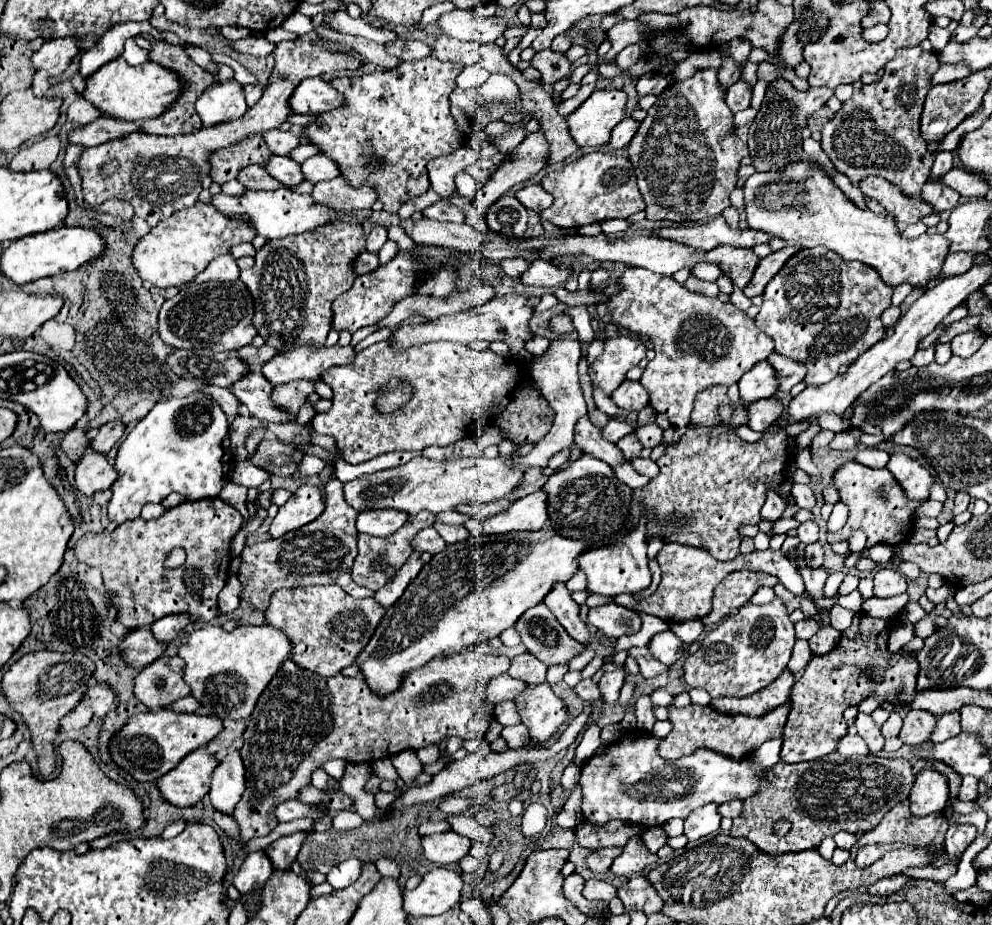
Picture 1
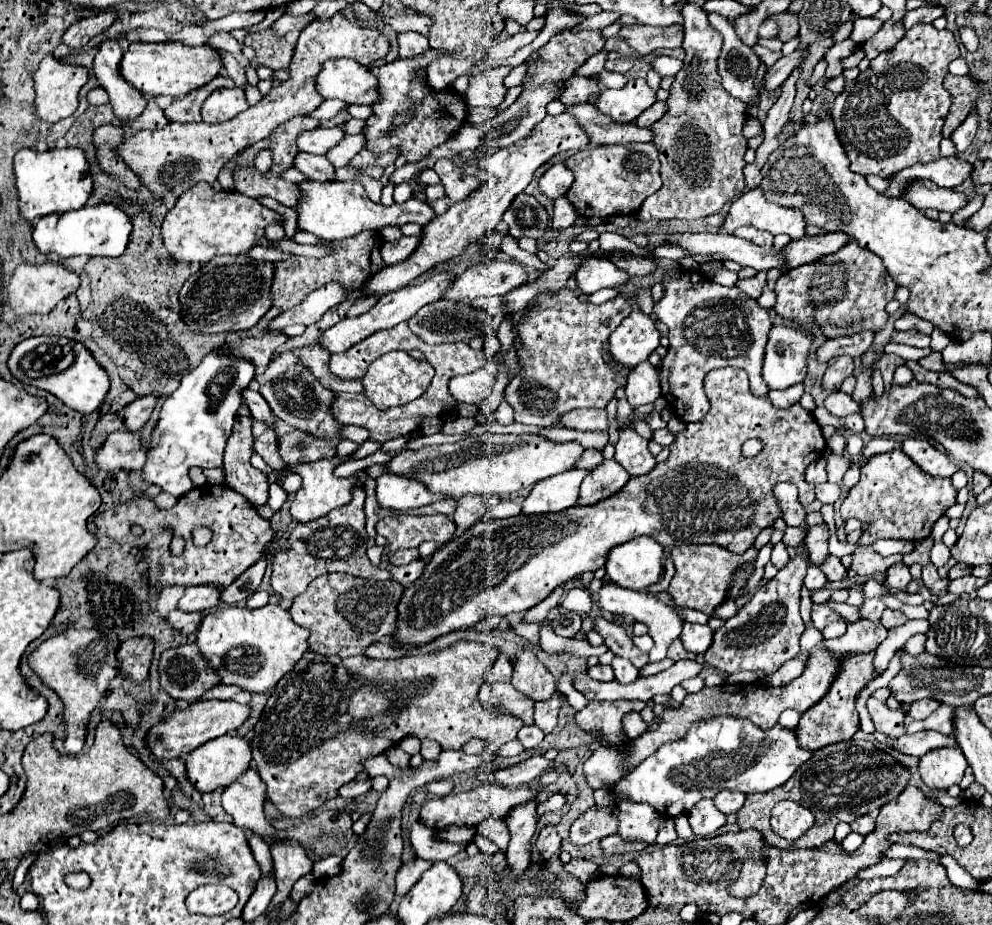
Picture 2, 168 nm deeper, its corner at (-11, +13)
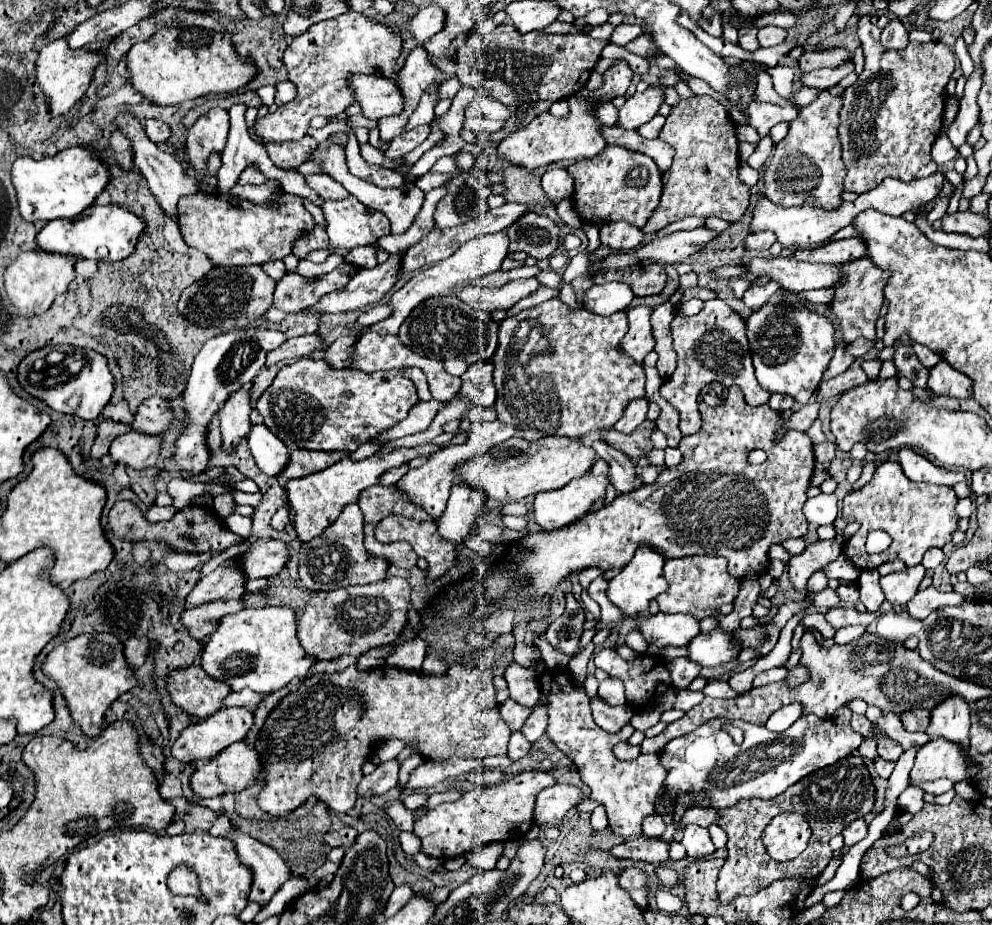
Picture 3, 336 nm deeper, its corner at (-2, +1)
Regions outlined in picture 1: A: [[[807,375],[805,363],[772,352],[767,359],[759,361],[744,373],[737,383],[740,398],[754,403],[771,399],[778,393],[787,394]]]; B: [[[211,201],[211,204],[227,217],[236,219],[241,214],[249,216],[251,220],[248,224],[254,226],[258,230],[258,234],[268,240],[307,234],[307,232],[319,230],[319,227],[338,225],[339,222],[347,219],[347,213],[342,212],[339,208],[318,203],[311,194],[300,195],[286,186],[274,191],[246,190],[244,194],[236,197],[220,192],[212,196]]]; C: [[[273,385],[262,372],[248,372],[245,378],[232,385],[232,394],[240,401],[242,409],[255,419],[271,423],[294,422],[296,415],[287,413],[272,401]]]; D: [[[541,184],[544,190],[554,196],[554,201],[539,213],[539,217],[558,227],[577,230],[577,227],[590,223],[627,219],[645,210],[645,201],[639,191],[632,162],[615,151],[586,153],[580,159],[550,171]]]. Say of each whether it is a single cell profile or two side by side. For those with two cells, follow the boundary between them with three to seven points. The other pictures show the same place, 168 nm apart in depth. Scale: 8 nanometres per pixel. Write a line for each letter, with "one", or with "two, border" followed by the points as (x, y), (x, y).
A: two, border (767, 359), (776, 373), (779, 392)
B: one
C: one
D: one

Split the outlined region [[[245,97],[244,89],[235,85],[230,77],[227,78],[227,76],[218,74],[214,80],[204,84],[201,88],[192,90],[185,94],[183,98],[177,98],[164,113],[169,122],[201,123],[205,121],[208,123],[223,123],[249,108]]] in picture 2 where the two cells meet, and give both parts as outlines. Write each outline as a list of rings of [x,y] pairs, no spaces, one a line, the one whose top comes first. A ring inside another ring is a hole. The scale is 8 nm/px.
[[[218,74],[214,80],[208,82],[185,94],[183,98],[177,98],[168,108],[164,111],[165,116],[169,122],[177,123],[201,123],[202,122],[202,107],[205,99],[218,90],[218,88],[228,88],[235,85],[235,82],[227,76]]]
[[[240,86],[218,88],[203,103],[202,121],[223,123],[226,120],[231,120],[231,118],[249,108],[245,97],[245,91]]]

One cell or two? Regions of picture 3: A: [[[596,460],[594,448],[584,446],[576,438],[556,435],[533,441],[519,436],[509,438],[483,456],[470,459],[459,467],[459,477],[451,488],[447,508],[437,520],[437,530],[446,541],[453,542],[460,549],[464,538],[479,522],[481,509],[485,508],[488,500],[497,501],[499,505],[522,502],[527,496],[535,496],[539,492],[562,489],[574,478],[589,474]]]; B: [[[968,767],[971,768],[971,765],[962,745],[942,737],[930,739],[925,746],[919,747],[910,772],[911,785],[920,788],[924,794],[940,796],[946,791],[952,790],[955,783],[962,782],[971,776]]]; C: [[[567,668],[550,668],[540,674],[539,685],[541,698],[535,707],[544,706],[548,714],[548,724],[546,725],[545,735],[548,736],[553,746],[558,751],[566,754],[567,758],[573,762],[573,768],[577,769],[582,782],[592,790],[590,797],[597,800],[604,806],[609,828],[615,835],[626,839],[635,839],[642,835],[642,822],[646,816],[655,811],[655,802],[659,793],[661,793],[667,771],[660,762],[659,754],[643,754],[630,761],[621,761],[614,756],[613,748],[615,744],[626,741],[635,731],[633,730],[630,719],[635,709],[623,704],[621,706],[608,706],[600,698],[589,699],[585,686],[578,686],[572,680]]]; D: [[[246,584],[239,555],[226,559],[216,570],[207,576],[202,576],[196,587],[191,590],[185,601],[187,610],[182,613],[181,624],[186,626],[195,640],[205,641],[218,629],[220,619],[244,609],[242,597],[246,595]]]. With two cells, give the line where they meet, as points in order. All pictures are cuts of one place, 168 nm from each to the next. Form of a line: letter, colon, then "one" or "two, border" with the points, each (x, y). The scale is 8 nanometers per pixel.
A: two, border (457, 481), (464, 481), (467, 484), (480, 488), (488, 499)
B: two, border (911, 781), (920, 782), (946, 778), (954, 783)
C: two, border (590, 699), (591, 716), (605, 731), (615, 732), (629, 723)
D: two, border (241, 598), (226, 599), (220, 597), (187, 609)

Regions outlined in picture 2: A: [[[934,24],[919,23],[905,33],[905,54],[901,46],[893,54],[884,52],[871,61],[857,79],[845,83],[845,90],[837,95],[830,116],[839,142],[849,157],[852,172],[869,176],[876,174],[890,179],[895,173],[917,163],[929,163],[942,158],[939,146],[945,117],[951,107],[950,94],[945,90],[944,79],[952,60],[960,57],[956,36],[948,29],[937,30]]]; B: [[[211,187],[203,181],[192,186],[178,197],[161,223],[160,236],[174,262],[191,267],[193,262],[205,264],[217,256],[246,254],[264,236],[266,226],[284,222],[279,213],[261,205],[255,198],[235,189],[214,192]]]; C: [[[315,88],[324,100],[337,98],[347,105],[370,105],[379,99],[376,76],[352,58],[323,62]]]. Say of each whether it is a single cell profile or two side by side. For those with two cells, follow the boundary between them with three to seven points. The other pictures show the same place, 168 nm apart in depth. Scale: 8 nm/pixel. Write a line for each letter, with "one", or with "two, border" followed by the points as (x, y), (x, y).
A: one
B: one
C: one

